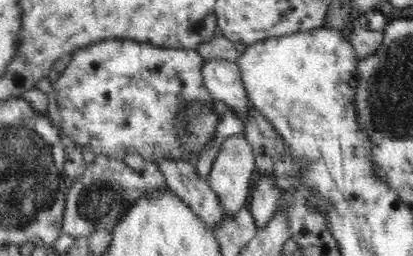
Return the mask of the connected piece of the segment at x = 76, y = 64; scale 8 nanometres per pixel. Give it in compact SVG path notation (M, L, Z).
M106 39L70 54L68 67L52 84L52 91L47 93L49 105L46 116L60 129L68 146L90 151L95 156L123 160L130 153L138 153L151 161L168 156L172 160L194 162L192 154L180 147L175 113L188 102L198 100L214 110L213 95L202 78L202 65L204 60L195 49L167 49L128 39Z

